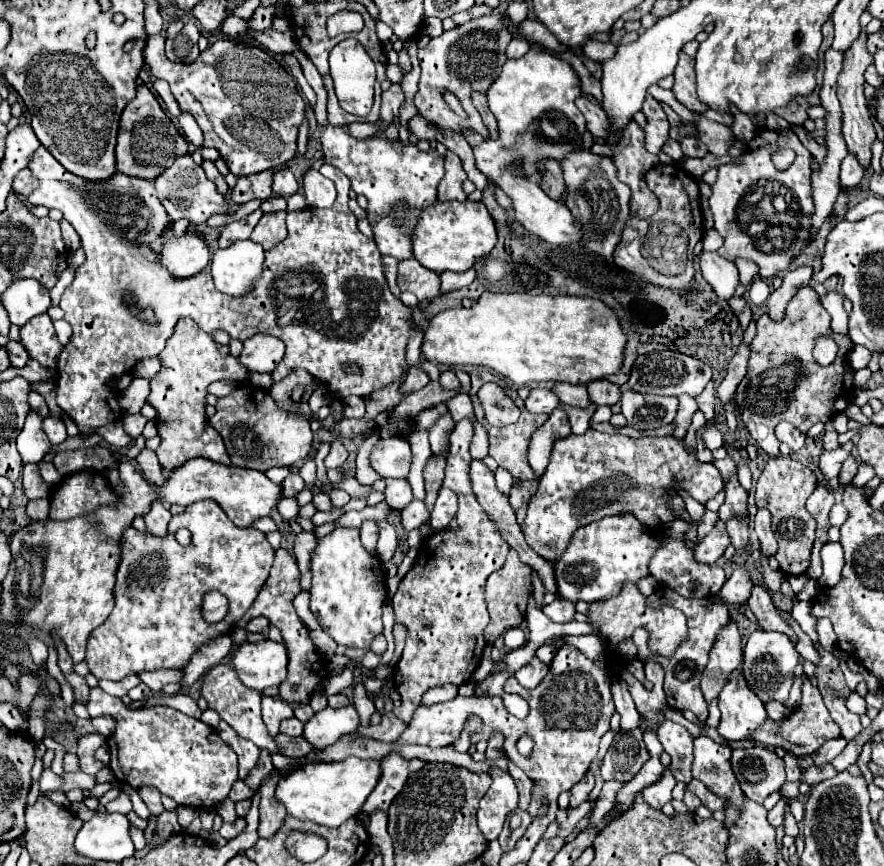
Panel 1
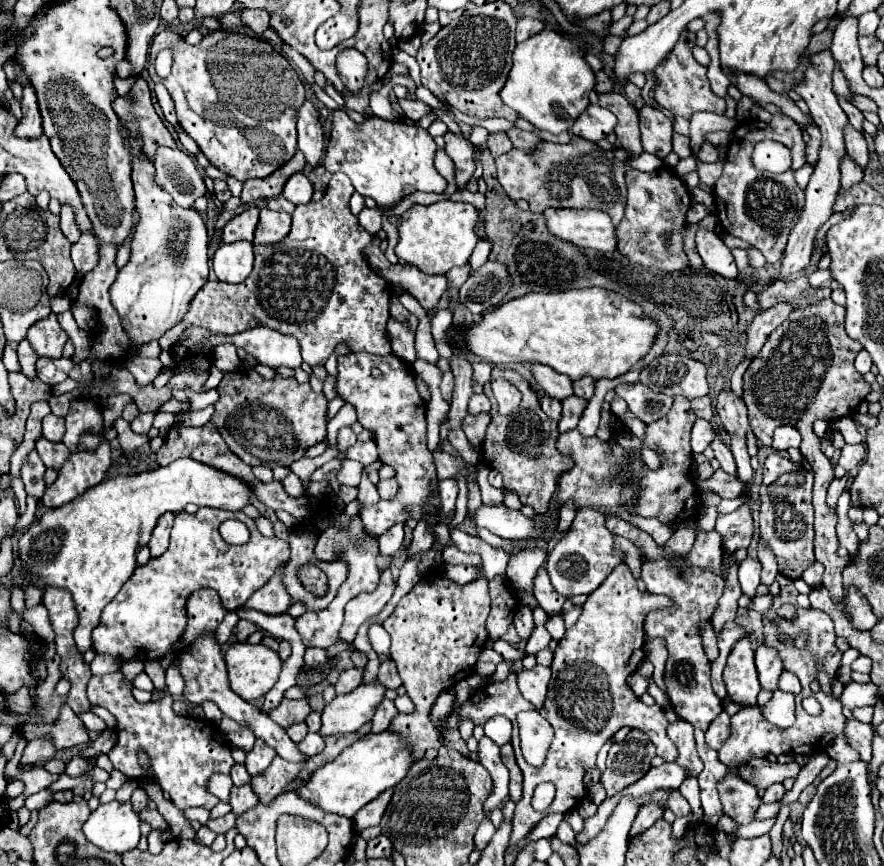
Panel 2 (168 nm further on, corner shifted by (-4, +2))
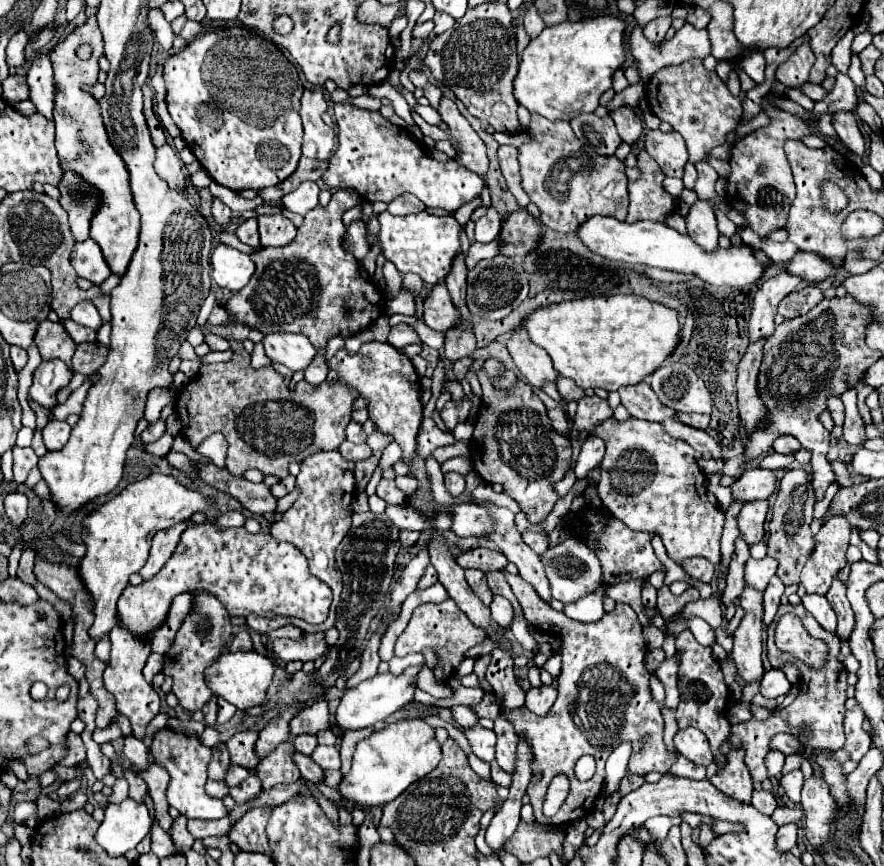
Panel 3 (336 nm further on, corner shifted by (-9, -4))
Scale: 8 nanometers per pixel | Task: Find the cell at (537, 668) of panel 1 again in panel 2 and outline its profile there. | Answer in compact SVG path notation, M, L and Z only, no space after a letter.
M535 666L533 670L523 670L517 674L517 684L525 700L529 700L533 706L541 708L547 694L547 684L551 678L551 670L547 666Z

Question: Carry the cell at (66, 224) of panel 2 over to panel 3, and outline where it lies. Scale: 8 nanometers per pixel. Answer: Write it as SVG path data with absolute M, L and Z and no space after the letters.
M64 172L62 184L60 184L60 194L62 194L60 204L68 212L70 232L74 236L74 240L76 242L88 240L90 238L88 236L90 218L100 202L98 190L94 190L94 186L84 182L78 174Z

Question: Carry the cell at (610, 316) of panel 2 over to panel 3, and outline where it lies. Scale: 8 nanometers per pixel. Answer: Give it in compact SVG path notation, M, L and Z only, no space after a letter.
M598 296L598 298L582 298L570 302L558 302L554 306L542 306L532 310L520 324L532 338L532 342L548 352L554 362L554 368L560 376L572 378L582 388L604 388L608 392L618 390L626 384L638 384L644 376L652 374L660 364L674 352L678 344L678 316L674 310L650 302L640 296Z

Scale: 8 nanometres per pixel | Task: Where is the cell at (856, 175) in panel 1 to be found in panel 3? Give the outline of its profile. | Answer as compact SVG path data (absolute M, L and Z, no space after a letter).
M836 112L832 114L832 120L834 120L834 128L836 128L836 134L838 138L858 156L864 156L864 150L866 150L866 144L864 144L864 138L858 130L858 124L856 124L856 118L852 112Z

